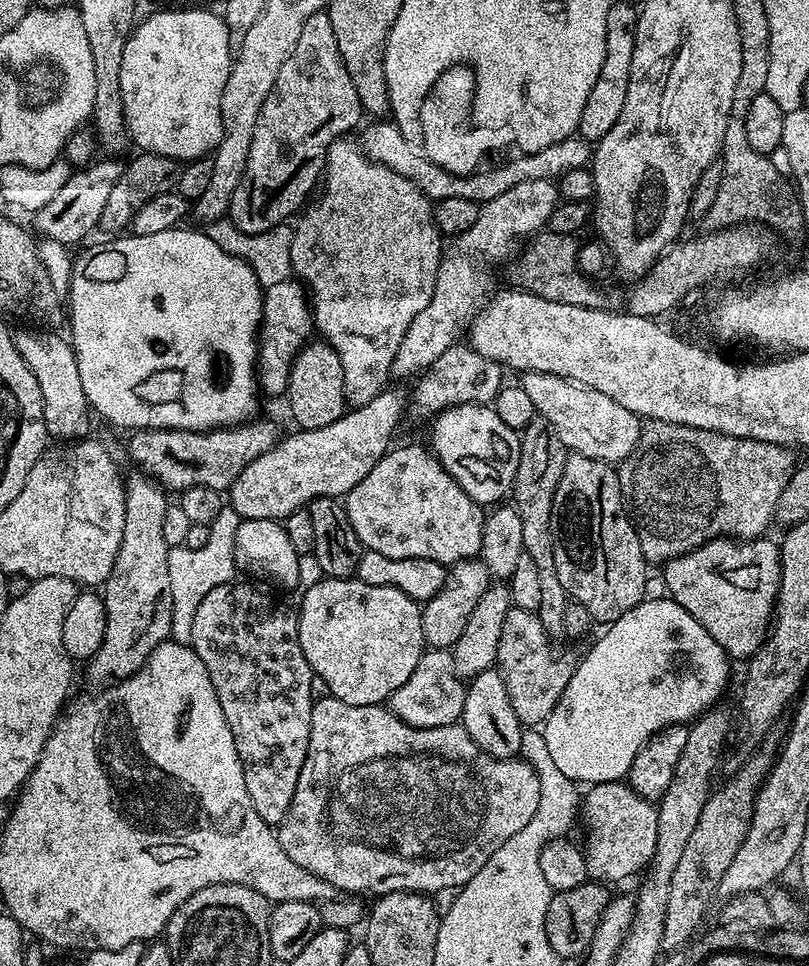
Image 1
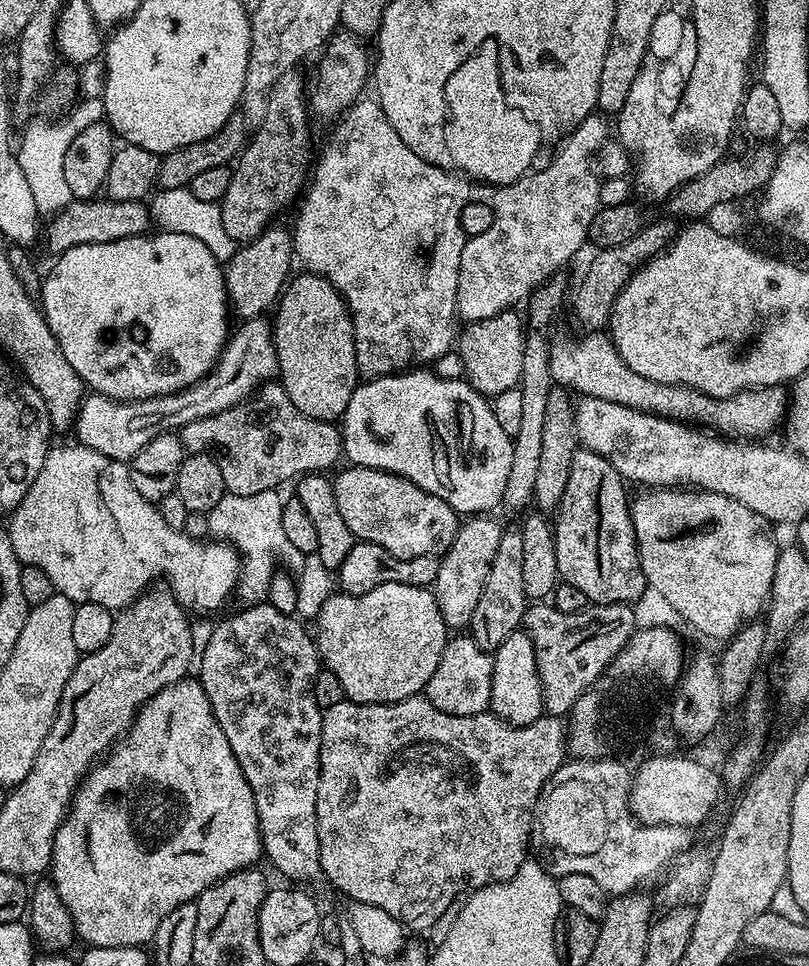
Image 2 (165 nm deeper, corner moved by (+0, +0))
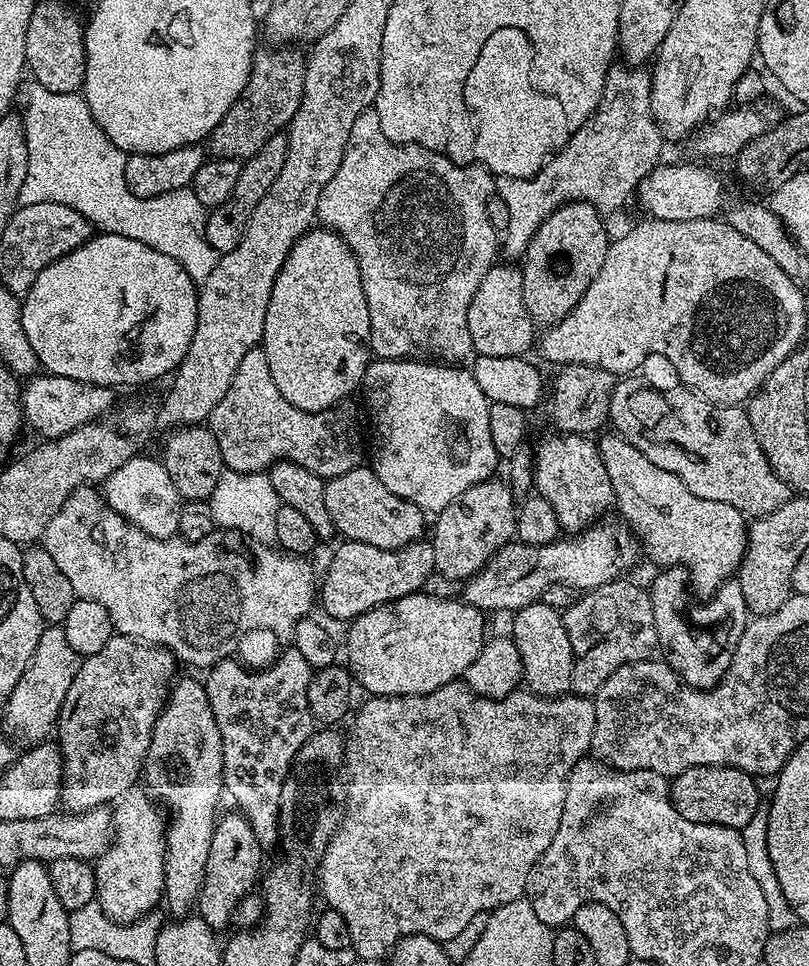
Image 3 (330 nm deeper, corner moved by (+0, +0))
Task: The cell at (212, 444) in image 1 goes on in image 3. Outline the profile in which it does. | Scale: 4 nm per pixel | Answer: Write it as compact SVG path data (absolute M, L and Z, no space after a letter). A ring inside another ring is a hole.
M257 346L242 357L226 398L214 406L206 424L212 429L229 472L264 472L281 460L289 460L306 466L314 474L331 478L361 467L366 460L366 440L360 437L360 420L355 410L348 407L307 412L290 406L270 375L270 362L266 362L263 347Z

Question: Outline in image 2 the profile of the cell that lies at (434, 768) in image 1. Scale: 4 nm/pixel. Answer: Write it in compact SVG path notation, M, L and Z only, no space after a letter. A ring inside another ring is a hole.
M420 694L393 704L355 704L353 700L345 698L336 706L324 710L322 715L320 781L316 803L320 866L323 879L328 879L338 891L345 892L349 901L378 906L378 910L386 910L386 914L405 926L413 924L416 928L428 928L431 924L438 923L444 915L449 915L448 907L459 892L467 893L469 890L485 888L487 884L506 882L514 878L514 874L518 874L530 852L532 817L540 792L566 760L566 724L561 717L545 714L533 724L515 728L505 720L493 716L491 711L479 712L473 716L446 714Z

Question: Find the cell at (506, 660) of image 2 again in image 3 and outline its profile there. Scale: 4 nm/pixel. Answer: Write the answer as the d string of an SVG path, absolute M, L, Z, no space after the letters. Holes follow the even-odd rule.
M537 602L522 606L511 620L510 635L518 646L518 654L522 654L523 683L527 691L535 692L537 696L563 696L571 693L574 658L563 615Z

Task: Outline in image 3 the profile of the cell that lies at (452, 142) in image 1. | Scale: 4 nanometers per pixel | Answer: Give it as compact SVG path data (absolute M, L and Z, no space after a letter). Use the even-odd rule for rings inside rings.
M517 28L494 30L494 34L486 38L486 46L482 46L482 54L478 54L478 62L474 62L474 70L470 70L466 78L464 97L474 128L476 124L475 159L493 177L517 180L533 176L551 156L564 147L569 138L570 125L562 110L562 102L558 102L558 98L547 96L534 83L534 49Z

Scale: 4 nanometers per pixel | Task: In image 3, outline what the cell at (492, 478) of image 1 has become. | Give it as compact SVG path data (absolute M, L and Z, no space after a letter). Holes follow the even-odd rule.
M373 359L368 365L362 393L364 392L364 404L368 407L368 416L372 419L372 440L370 436L370 467L378 474L382 486L386 490L394 490L398 498L406 498L406 502L414 502L414 506L424 509L425 513L435 514L441 512L454 498L466 494L470 486L478 486L478 482L486 482L497 475L496 463L498 457L494 450L494 442L490 438L490 414L488 413L488 399L478 390L478 382L474 382L471 371L460 366L449 366L439 362L425 362L423 360L382 360Z

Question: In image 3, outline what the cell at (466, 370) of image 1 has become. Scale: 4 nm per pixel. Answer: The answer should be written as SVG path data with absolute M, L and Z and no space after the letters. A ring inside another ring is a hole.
M497 262L492 265L492 269L482 278L478 290L474 290L474 298L470 302L468 311L468 325L470 326L470 338L473 349L482 356L524 356L527 348L534 344L532 331L534 325L532 318L526 310L526 302L522 298L522 274L520 268L515 263Z

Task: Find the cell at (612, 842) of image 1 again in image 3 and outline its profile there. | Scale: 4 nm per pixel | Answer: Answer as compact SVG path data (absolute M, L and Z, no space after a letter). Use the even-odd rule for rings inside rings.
M698 766L678 774L671 781L672 801L682 814L682 818L690 818L690 822L699 824L717 824L727 828L742 829L750 818L754 818L754 810L762 802L757 777L737 768L726 766Z

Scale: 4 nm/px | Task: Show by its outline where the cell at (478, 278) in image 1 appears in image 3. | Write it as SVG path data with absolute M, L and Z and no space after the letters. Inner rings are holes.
M613 66L608 69L602 98L596 109L592 111L592 115L589 116L586 123L579 125L569 135L564 147L556 155L551 156L539 172L517 180L500 178L495 181L495 195L500 196L502 202L506 202L506 206L510 209L510 226L502 236L502 252L503 255L504 252L508 255L505 257L523 257L538 226L542 226L542 222L546 218L550 218L550 214L554 214L554 210L558 210L563 204L581 200L587 204L593 204L602 214L618 211L627 200L633 199L642 178L646 178L646 174L650 174L650 170L661 163L660 147L666 144L666 140L656 124L656 119L652 117L652 107L650 106L652 77L643 67L623 67Z

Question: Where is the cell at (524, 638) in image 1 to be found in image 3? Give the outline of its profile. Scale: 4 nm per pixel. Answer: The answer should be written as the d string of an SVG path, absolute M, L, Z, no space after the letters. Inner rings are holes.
M628 578L611 580L597 588L585 591L574 606L565 608L563 613L566 634L570 634L570 646L574 666L572 667L572 692L578 696L595 697L596 691L624 664L633 664L639 660L647 660L657 651L656 623L652 598L647 591L644 592L636 584L631 584Z

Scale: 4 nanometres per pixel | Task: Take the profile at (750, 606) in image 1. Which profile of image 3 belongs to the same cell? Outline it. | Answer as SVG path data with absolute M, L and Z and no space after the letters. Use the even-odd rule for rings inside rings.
M605 431L598 443L602 466L610 474L615 511L621 512L623 523L635 532L643 555L660 564L656 566L661 569L685 568L691 591L697 597L711 598L727 580L737 575L748 548L749 521L744 513L734 510L734 506L726 506L726 502L710 502L710 498L690 494L682 478L670 474L670 470L662 470L662 466L654 466L642 450L615 431Z

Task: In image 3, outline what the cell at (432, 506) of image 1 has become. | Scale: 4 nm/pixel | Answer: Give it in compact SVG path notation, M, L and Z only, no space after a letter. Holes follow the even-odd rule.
M361 466L346 470L346 474L331 477L324 489L326 510L330 510L330 518L336 531L344 540L357 540L366 542L366 546L394 550L412 544L425 535L424 509L414 506L414 502L406 502L406 498L398 498L394 490L386 490L386 486L382 486L378 474L371 467Z

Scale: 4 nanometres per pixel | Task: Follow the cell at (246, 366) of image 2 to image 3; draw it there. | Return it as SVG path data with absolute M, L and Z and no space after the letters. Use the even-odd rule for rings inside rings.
M37 374L23 385L20 406L24 410L27 427L41 432L44 440L57 440L87 424L93 424L99 416L105 416L114 407L113 389L102 384L87 384L74 378L62 378L51 374Z

